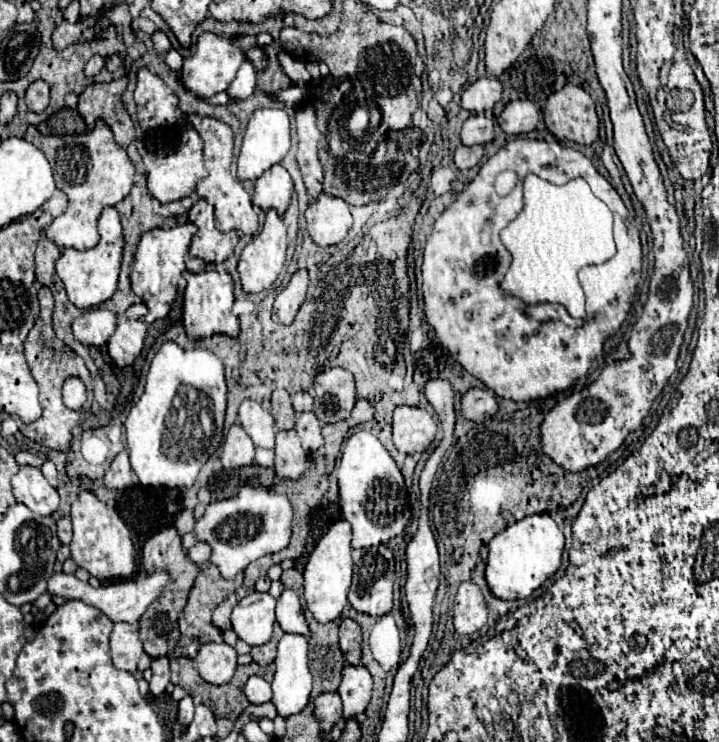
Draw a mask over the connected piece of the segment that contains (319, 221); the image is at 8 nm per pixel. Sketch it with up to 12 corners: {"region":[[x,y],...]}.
{"region":[[322,193],[308,205],[306,231],[318,247],[352,227],[348,203]]}

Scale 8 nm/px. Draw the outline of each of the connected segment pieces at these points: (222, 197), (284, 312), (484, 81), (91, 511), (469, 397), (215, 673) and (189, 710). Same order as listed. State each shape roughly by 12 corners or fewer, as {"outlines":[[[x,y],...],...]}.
{"outlines":[[[188,115],[204,141],[208,177],[196,187],[220,231],[252,237],[258,215],[230,175],[234,133],[214,117]],[[300,269],[276,297],[274,321],[290,325],[306,299],[308,273]],[[480,77],[462,93],[470,113],[490,111],[502,97],[496,77]],[[92,491],[72,503],[70,551],[98,579],[134,571],[130,531]],[[470,389],[462,397],[468,421],[494,417],[498,401],[489,389]],[[206,643],[194,663],[204,681],[226,685],[238,667],[234,647]],[[192,697],[180,699],[178,721],[190,725],[194,717]]]}

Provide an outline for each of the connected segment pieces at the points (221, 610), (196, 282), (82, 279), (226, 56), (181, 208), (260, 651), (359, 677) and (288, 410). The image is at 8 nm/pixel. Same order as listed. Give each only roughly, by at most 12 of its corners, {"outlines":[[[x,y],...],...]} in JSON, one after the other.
{"outlines":[[[232,599],[222,601],[216,607],[214,625],[224,629],[232,629],[230,611]],[[226,271],[186,273],[188,337],[236,337],[234,281]],[[106,207],[100,241],[62,249],[56,273],[80,309],[98,307],[118,283],[124,241]],[[202,33],[180,81],[196,97],[226,91],[246,61],[232,37]],[[190,197],[164,203],[162,217],[176,217],[192,207]],[[274,625],[266,645],[252,647],[252,659],[266,667],[276,657],[276,645],[284,631]],[[346,665],[338,695],[344,719],[364,713],[372,675],[364,665]],[[284,389],[272,393],[278,429],[296,427],[296,411]]]}

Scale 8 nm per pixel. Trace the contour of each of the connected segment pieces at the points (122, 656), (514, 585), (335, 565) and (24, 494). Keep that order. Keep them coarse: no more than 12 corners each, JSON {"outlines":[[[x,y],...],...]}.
{"outlines":[[[116,623],[110,635],[112,661],[136,673],[144,653],[136,623]],[[528,515],[490,541],[486,583],[524,599],[562,565],[564,533]],[[336,521],[304,567],[318,623],[350,605],[352,527]],[[36,467],[12,477],[18,503],[40,515],[58,509],[58,493]]]}

